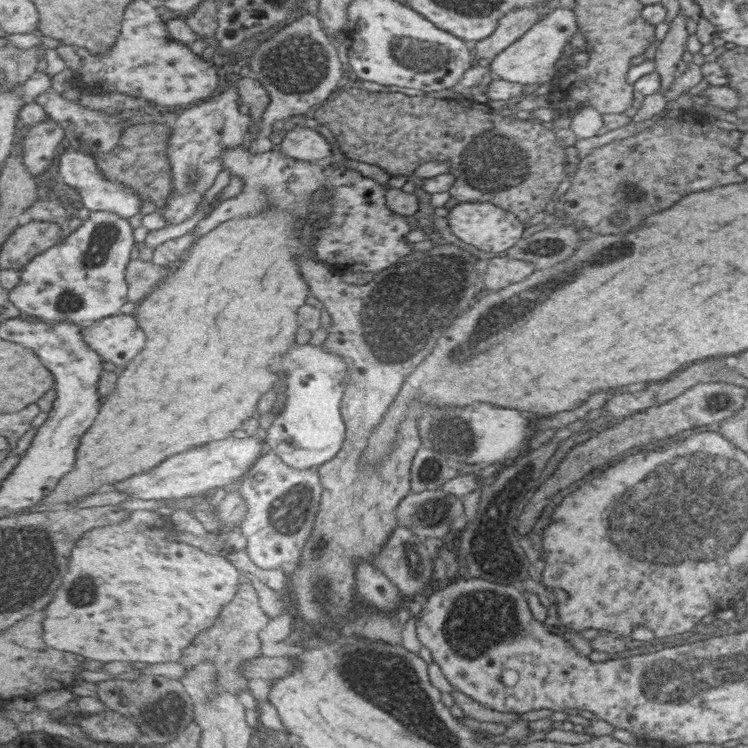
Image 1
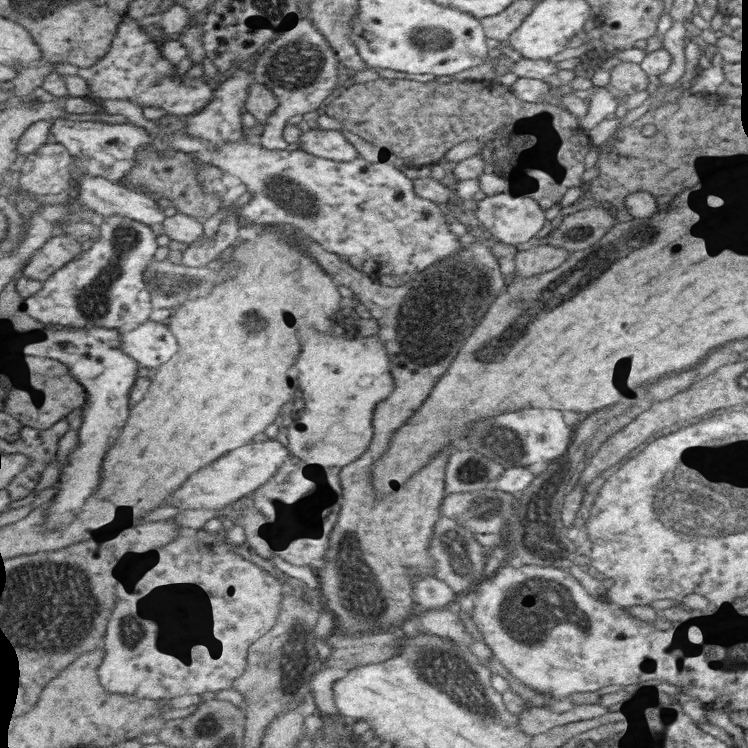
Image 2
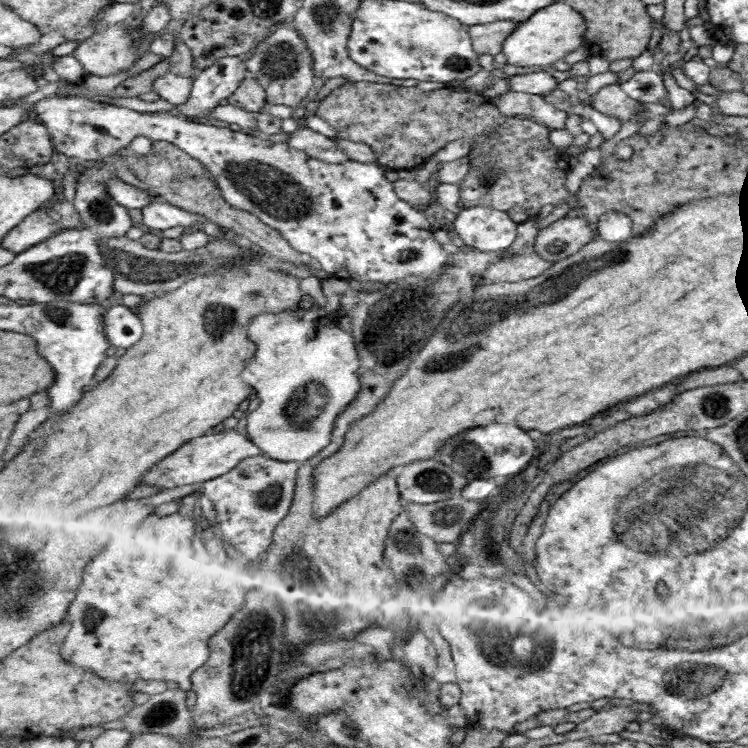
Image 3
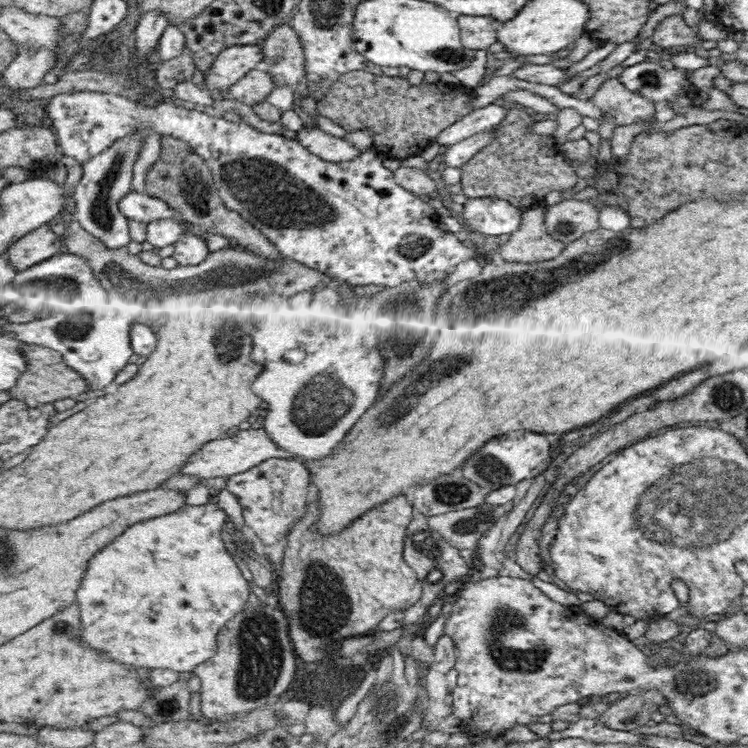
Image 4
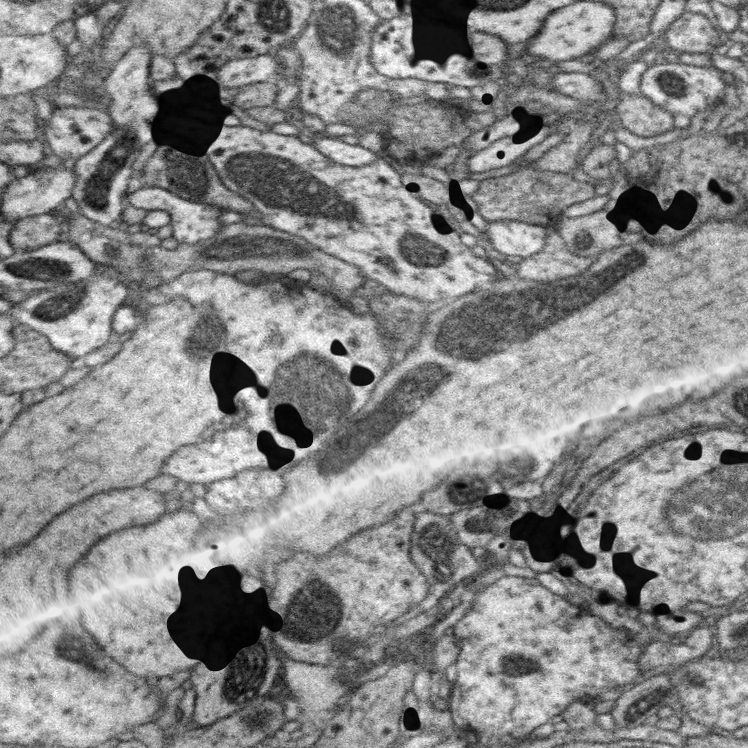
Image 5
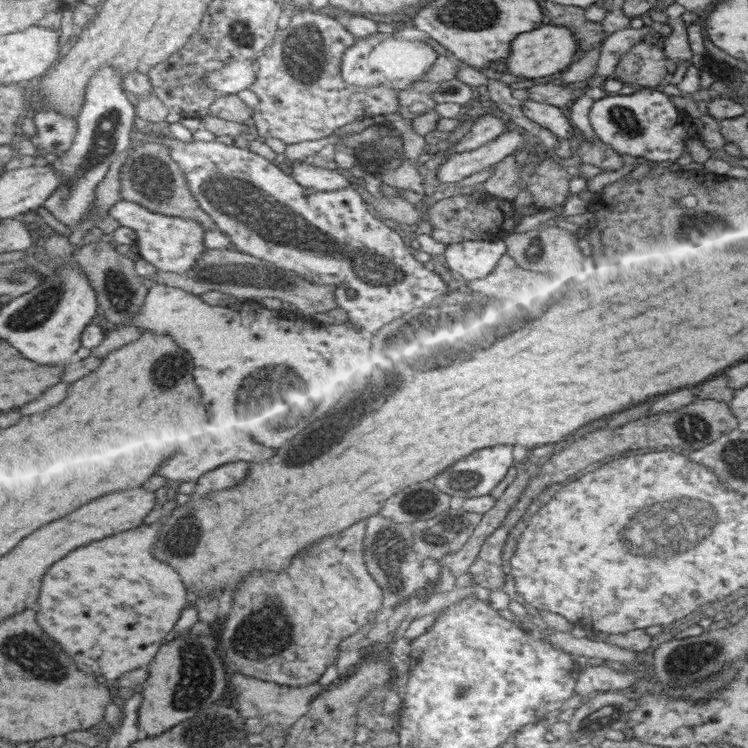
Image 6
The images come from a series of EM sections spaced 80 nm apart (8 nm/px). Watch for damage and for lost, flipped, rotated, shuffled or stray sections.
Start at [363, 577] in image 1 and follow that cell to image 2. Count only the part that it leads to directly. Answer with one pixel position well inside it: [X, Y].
[431, 592]

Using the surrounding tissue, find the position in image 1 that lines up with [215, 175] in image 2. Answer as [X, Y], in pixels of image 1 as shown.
[201, 168]

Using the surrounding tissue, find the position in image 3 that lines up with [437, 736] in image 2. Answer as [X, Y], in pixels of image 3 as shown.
[387, 742]

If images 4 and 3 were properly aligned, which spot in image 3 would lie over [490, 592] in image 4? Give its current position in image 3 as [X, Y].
[477, 596]

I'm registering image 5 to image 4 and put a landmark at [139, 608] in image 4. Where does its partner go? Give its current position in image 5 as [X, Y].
[134, 618]

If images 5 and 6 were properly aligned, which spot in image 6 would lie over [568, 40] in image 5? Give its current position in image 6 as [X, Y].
[525, 64]

